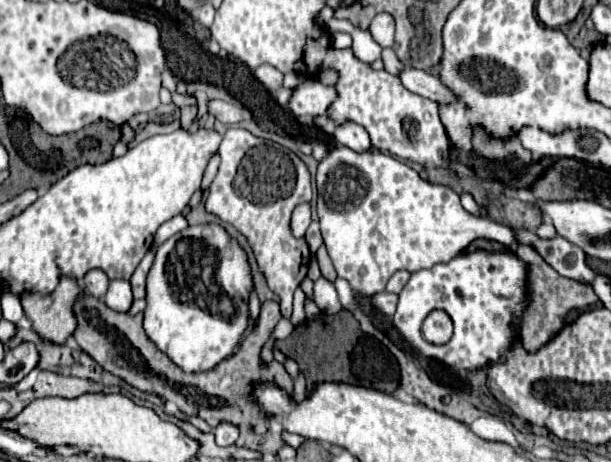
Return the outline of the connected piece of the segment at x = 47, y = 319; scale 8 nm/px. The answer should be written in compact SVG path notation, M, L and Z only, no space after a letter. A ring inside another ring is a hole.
M62 275L52 295L36 295L36 291L28 291L28 295L20 295L20 301L24 313L34 321L38 335L60 345L76 329L72 303L80 293L82 289L76 279Z

